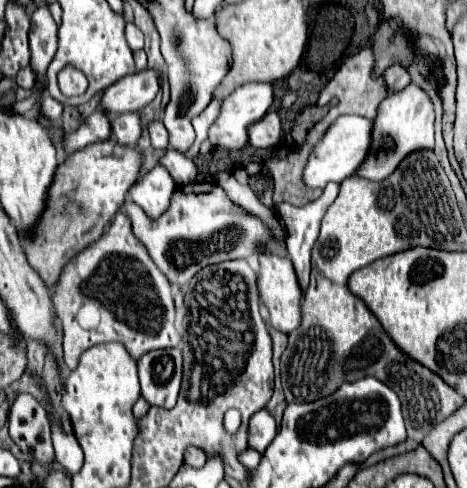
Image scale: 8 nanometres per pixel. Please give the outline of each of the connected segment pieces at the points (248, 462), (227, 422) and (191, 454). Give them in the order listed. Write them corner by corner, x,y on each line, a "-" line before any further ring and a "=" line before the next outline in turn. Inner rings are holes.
246,450
246,452
240,452
238,454
240,456
240,460
242,460
242,464
248,468
248,470
254,470
256,466
258,466
258,462
260,462
260,454
256,454
256,452
252,452
252,450
=
228,410
226,416
224,416
224,426
230,434
234,434
240,426
240,412
238,410
=
194,446
186,449
183,457
183,464
192,466
192,468
202,468
207,461
206,455
202,450

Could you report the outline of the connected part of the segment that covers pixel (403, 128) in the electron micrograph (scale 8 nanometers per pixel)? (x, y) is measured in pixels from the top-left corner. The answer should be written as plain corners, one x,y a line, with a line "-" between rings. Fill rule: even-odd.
408,84
402,92
394,92
380,102
378,114
372,122
370,152
354,174
366,180
384,180
408,154
424,148
434,148
434,108
430,98
418,86

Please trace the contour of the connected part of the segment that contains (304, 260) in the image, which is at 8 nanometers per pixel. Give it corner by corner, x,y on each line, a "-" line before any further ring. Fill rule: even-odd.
336,182
328,184
324,188
324,194
320,196
320,200
308,202
302,208
294,208
290,204
280,204
276,208
278,216
280,216
280,224
284,228
286,222
286,244
288,244
288,256
294,264
296,276
298,276
298,284
302,288
302,292
306,292
308,288
308,276
310,276
310,250
314,240
318,238
318,230
320,230
320,220
326,214
328,206
336,200
338,196
338,186

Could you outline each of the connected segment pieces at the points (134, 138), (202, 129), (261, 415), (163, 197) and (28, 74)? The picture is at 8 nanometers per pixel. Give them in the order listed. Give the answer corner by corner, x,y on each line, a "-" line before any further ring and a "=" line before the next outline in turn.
128,112
122,116
110,116
110,138
122,146
134,146
140,138
142,122
138,112
=
212,100
198,116
192,118
192,126
194,126
194,130
196,130
196,140
194,140
194,146
190,148
190,152
186,152
188,158
194,158
194,154
198,154
198,148
200,148
200,144
206,140
208,128
210,128
212,122
218,118
218,112
220,112
220,100
=
268,410
256,412
250,418
250,426
248,426
248,448
262,454
270,446
274,436
276,436
274,418
268,414
=
156,166
148,174
140,176
130,188
130,198
148,212
148,216
160,216
170,206
170,192
174,192
176,182
166,172
166,168
=
32,66
22,68
22,72
18,72
18,76
16,76
16,82
18,82
22,88
36,88
38,78
36,78
36,72
32,70

